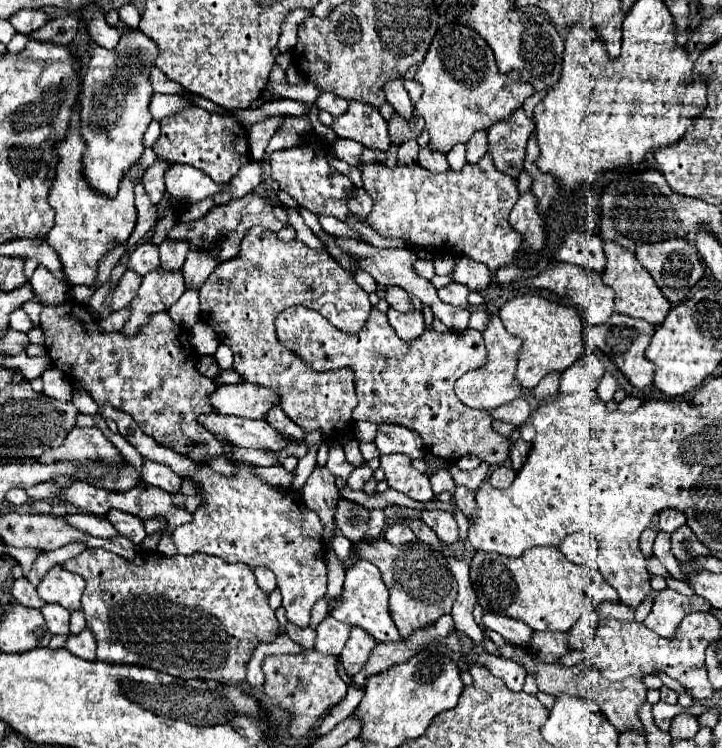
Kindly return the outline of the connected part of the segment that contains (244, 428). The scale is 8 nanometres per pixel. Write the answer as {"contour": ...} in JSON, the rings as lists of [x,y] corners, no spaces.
{"contour":[[[216,412],[206,414],[200,418],[200,424],[206,430],[212,430],[224,442],[246,446],[246,448],[264,448],[264,450],[282,450],[286,448],[288,440],[280,436],[266,420],[248,420],[236,416],[220,416]]]}

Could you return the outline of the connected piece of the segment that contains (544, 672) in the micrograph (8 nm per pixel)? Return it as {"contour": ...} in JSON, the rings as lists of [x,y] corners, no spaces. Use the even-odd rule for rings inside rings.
{"contour":[[[506,646],[506,648],[498,648],[500,654],[504,658],[516,660],[520,662],[528,672],[536,674],[536,684],[538,690],[548,692],[552,696],[556,694],[570,694],[570,696],[580,696],[580,698],[588,698],[592,702],[596,702],[602,710],[602,714],[608,718],[608,722],[612,722],[612,726],[616,726],[618,730],[626,730],[626,728],[636,728],[640,732],[644,732],[642,722],[638,720],[638,706],[646,700],[646,686],[642,680],[620,680],[620,682],[610,682],[606,678],[600,678],[598,672],[594,672],[592,668],[588,668],[586,664],[578,664],[578,666],[558,666],[558,664],[536,664],[530,650],[520,648],[520,646]]]}

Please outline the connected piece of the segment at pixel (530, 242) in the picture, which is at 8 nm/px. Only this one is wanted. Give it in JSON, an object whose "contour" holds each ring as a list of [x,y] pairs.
{"contour":[[[532,192],[518,198],[510,212],[510,224],[524,236],[524,250],[538,252],[546,244],[546,220],[538,210],[538,200]]]}

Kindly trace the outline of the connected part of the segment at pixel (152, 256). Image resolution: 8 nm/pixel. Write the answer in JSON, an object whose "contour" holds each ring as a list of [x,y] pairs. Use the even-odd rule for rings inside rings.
{"contour":[[[142,242],[136,246],[136,250],[130,252],[128,268],[138,274],[148,274],[150,270],[156,270],[160,266],[160,254],[158,246],[154,242]]]}

